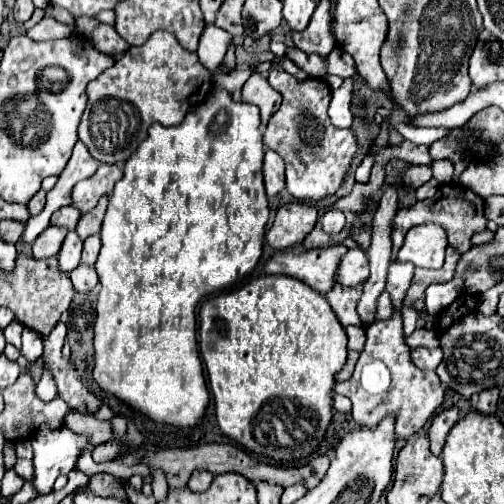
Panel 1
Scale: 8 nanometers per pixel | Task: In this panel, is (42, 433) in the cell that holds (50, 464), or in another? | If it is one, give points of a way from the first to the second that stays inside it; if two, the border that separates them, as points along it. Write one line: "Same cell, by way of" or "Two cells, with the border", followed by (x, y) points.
Same cell, by way of (42, 449)

